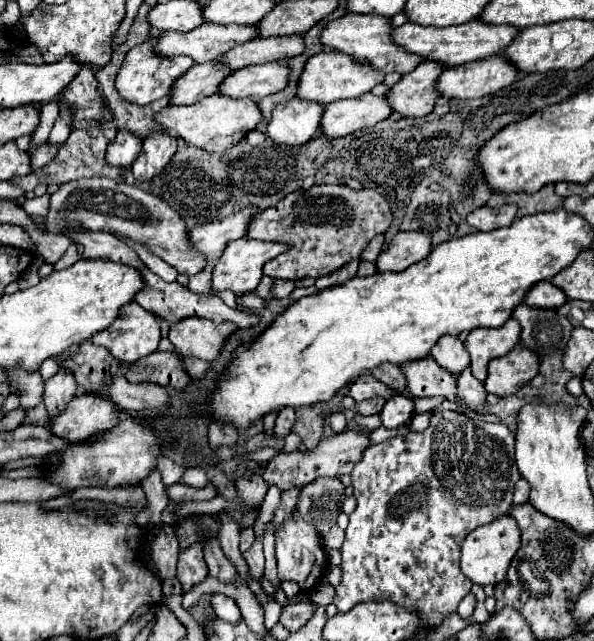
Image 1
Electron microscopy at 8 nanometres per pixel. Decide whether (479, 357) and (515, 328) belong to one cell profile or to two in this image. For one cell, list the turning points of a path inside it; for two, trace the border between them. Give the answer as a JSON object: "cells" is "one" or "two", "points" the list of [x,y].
{"cells":"one","points":[[494,339]]}

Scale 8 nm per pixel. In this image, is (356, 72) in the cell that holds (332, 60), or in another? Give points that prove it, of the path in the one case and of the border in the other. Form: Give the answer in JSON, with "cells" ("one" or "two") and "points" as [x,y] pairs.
{"cells":"one","points":[[341,75]]}

